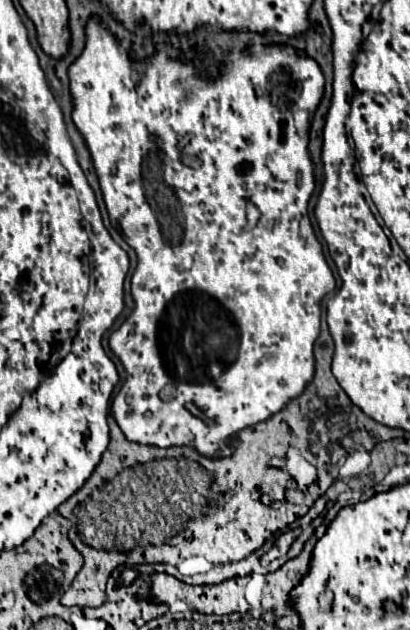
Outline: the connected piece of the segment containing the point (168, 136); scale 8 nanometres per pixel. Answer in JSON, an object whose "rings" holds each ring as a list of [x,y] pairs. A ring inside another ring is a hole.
{"rings":[[[88,17],[86,27],[84,27],[84,33],[86,33],[84,49],[82,49],[80,57],[74,59],[74,63],[68,67],[70,95],[72,95],[72,103],[74,103],[74,107],[72,107],[72,121],[74,121],[76,129],[80,131],[80,135],[84,137],[86,147],[88,147],[88,151],[90,151],[90,157],[92,157],[92,163],[94,163],[94,169],[96,169],[96,175],[98,175],[98,181],[100,181],[100,187],[102,187],[102,195],[104,195],[104,201],[106,201],[106,207],[108,207],[108,213],[110,213],[112,227],[122,235],[122,239],[124,239],[124,241],[136,251],[136,255],[138,255],[138,265],[136,265],[136,271],[134,271],[134,275],[132,275],[134,311],[132,311],[132,315],[130,315],[130,317],[128,317],[128,319],[126,319],[126,321],[110,335],[110,341],[108,341],[112,353],[120,359],[120,363],[124,365],[124,369],[126,369],[126,373],[128,373],[128,377],[126,377],[126,381],[124,381],[120,393],[118,393],[118,395],[114,397],[114,401],[112,401],[112,415],[114,415],[118,427],[122,429],[122,433],[126,435],[126,439],[132,441],[132,443],[154,445],[154,447],[162,447],[162,449],[168,449],[168,447],[192,447],[192,449],[196,449],[200,455],[206,455],[206,457],[210,457],[210,459],[230,457],[230,455],[234,453],[234,449],[232,449],[230,445],[232,445],[234,437],[238,435],[238,431],[242,431],[242,429],[246,429],[246,427],[250,427],[250,425],[256,425],[256,423],[260,423],[260,421],[266,421],[266,419],[272,417],[274,413],[282,411],[282,409],[290,403],[290,399],[296,399],[296,397],[306,389],[306,383],[310,383],[310,379],[314,379],[314,343],[316,343],[316,339],[318,339],[318,335],[320,335],[320,315],[322,315],[320,303],[322,303],[324,295],[328,295],[330,291],[334,291],[336,279],[334,279],[330,267],[326,265],[326,259],[324,259],[324,253],[322,253],[322,245],[320,245],[320,241],[316,239],[314,229],[312,229],[312,223],[310,223],[310,217],[308,217],[308,201],[310,201],[312,191],[314,191],[314,163],[312,163],[312,159],[310,159],[308,139],[302,139],[302,137],[294,131],[294,111],[296,111],[296,109],[308,109],[308,111],[314,111],[314,109],[320,105],[320,99],[322,99],[322,95],[324,95],[324,73],[322,73],[320,65],[316,63],[316,59],[298,55],[294,47],[288,47],[288,45],[276,45],[276,43],[272,43],[272,45],[252,43],[250,47],[246,47],[246,49],[242,49],[242,51],[238,51],[238,53],[222,53],[222,55],[218,57],[218,63],[220,63],[220,73],[218,73],[218,77],[216,77],[216,79],[204,79],[204,77],[202,77],[202,71],[200,71],[200,67],[198,67],[198,63],[196,63],[196,59],[198,59],[200,53],[202,53],[202,49],[198,49],[198,47],[190,47],[190,49],[186,49],[186,51],[182,51],[182,49],[172,49],[172,47],[170,47],[170,53],[166,53],[166,51],[156,51],[156,53],[148,59],[148,63],[142,63],[142,65],[140,65],[140,63],[132,63],[132,59],[130,59],[130,55],[128,55],[128,49],[122,47],[120,41],[112,35],[112,31],[110,31],[108,27],[102,25],[102,19],[100,19],[100,17]],[[248,205],[256,207],[258,217],[254,217],[254,219],[248,217]],[[172,299],[176,301],[176,305],[172,307],[172,311],[176,313],[176,309],[178,309],[178,319],[176,319],[176,327],[170,329],[170,325],[168,325],[168,303],[170,303]],[[186,309],[194,309],[194,317],[188,317],[190,311],[186,311]]]}

